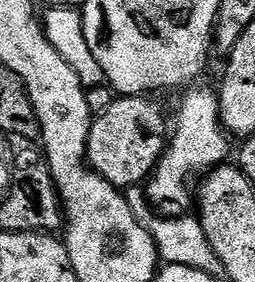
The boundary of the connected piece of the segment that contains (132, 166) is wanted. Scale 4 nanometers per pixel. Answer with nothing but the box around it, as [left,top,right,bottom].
[87,95,170,191]

